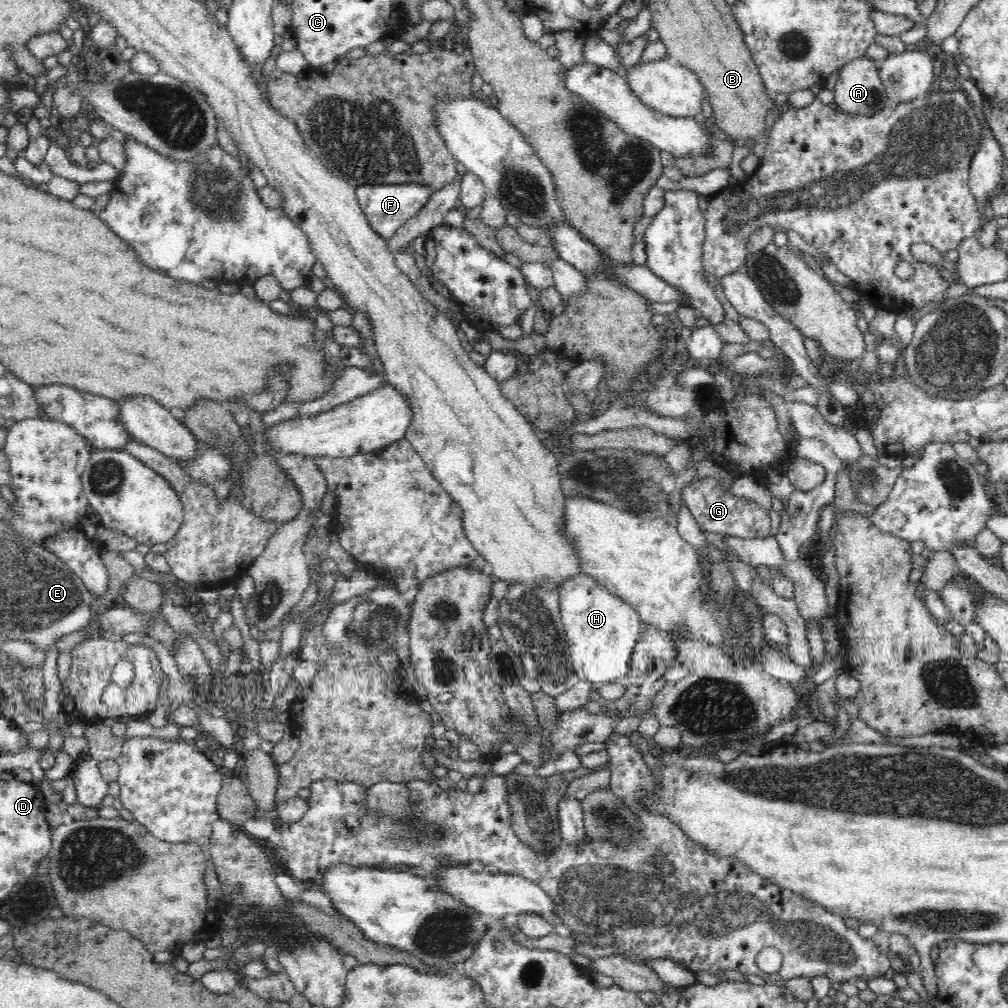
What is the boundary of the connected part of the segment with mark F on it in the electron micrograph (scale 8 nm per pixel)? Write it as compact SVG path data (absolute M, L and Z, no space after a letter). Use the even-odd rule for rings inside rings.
M407 182L383 185L362 185L355 191L358 202L377 236L388 240L409 219L416 216L430 201L435 192L432 185L421 182Z

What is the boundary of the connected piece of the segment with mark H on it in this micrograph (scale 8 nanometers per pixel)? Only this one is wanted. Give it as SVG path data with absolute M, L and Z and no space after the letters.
M586 573L564 582L558 594L573 673L579 680L600 685L624 680L629 658L644 628L636 611Z

